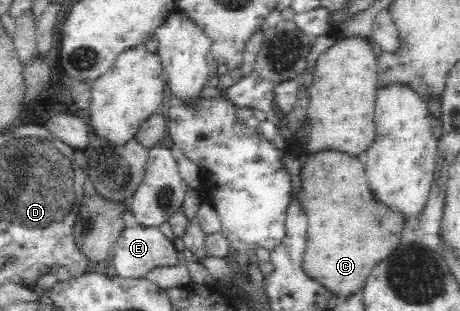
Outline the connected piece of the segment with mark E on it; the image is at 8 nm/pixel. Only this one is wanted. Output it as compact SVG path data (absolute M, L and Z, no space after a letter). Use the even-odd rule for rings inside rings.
M127 226L122 228L111 253L110 264L123 279L139 279L155 266L179 265L177 248L173 240L169 240L159 229L159 226Z

